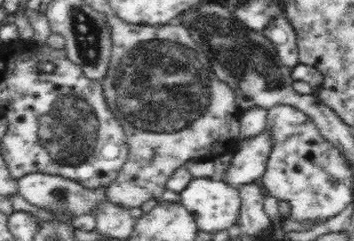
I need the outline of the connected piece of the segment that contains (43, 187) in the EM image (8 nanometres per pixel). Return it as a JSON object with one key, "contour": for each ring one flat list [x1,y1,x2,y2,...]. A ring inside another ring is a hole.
{"contour":[[31,171,18,180,18,194,27,202,66,210,75,215,89,213,91,206,104,198,104,189,87,189,85,186,60,174]]}

